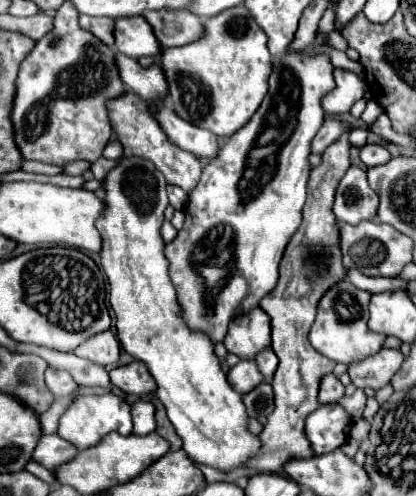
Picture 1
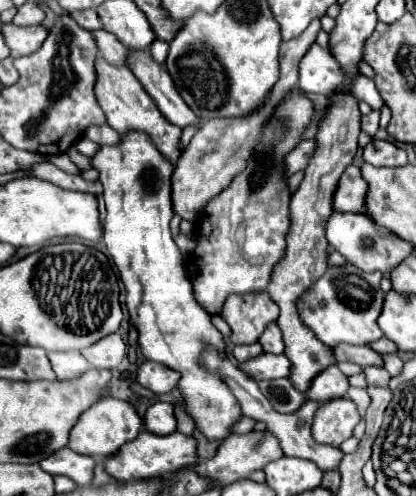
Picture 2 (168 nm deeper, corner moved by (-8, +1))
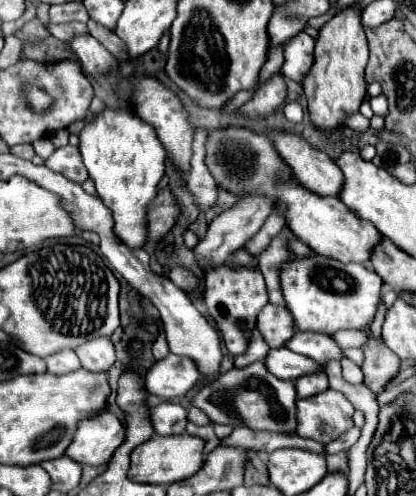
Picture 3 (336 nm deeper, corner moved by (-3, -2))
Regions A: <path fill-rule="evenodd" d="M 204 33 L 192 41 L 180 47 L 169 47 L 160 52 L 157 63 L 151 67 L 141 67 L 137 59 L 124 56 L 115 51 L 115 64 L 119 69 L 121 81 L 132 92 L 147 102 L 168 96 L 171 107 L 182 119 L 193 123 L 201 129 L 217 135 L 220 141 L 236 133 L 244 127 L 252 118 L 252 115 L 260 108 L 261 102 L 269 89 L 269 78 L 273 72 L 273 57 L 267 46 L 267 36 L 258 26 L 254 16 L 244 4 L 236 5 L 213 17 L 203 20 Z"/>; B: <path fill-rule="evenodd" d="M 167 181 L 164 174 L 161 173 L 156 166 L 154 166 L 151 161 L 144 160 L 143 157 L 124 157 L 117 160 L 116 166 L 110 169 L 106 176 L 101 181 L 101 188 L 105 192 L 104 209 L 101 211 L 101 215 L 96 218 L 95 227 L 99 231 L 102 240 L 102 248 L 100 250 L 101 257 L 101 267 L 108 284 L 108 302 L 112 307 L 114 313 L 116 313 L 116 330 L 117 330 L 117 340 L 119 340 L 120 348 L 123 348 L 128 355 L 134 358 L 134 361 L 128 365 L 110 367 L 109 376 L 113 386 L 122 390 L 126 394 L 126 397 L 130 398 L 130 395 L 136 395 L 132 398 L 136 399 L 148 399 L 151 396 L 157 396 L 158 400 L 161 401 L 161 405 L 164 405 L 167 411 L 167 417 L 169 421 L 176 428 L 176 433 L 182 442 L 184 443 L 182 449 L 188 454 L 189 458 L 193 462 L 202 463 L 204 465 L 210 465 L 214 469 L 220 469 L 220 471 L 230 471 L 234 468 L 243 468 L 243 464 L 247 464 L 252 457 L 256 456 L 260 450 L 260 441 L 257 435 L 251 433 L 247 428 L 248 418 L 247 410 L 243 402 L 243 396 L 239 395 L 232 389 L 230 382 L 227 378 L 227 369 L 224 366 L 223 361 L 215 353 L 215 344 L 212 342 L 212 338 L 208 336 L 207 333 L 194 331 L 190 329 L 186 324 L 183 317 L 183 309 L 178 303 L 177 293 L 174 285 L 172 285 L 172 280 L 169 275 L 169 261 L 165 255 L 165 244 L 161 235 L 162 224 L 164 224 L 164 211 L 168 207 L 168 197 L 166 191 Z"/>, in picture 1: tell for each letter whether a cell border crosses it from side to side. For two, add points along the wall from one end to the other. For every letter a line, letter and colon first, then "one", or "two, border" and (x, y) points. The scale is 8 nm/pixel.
A: two, border (157, 61), (165, 76), (168, 95)
B: two, border (134, 360), (141, 361), (155, 380), (156, 388), (154, 394)

